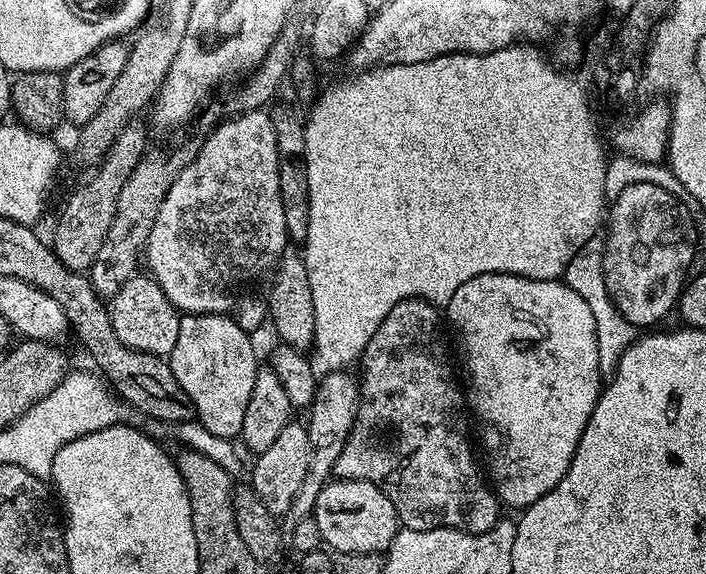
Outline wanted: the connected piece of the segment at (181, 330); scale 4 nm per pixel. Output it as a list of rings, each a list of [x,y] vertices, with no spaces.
[[[184,314],[178,326],[178,342],[174,342],[174,350],[166,357],[174,378],[178,378],[178,386],[190,398],[195,419],[210,434],[218,434],[218,438],[232,440],[240,436],[242,418],[246,418],[246,406],[258,371],[252,340],[231,315]]]

